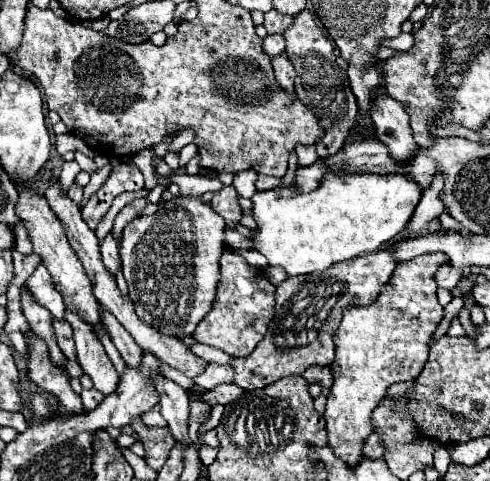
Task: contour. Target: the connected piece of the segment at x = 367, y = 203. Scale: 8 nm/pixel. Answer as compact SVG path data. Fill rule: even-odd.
M330 173L330 175L324 177L322 185L316 191L310 191L310 193L298 193L298 191L294 191L290 187L276 187L276 189L270 189L270 191L256 193L252 197L252 203L254 203L252 215L254 215L256 223L258 223L258 231L254 233L252 243L254 243L254 249L260 251L270 261L272 267L282 267L282 269L286 269L288 275L308 275L312 271L326 271L334 263L342 263L342 261L354 259L354 257L364 255L364 253L374 253L378 249L382 249L384 245L388 245L390 241L394 241L406 229L408 219L412 217L420 197L422 197L422 189L414 181L410 181L410 179L402 177L402 175L334 175L334 173Z

